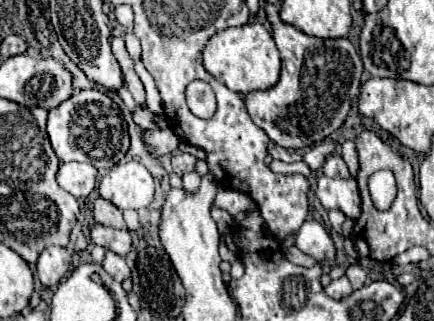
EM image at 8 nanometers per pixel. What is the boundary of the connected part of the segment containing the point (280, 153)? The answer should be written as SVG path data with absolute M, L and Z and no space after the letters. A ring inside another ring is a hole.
M268 145L268 153L274 157L274 159L280 159L280 161L286 161L286 163L294 163L294 161L300 161L300 155L298 153L286 153L286 149L284 147L280 147L280 145Z

